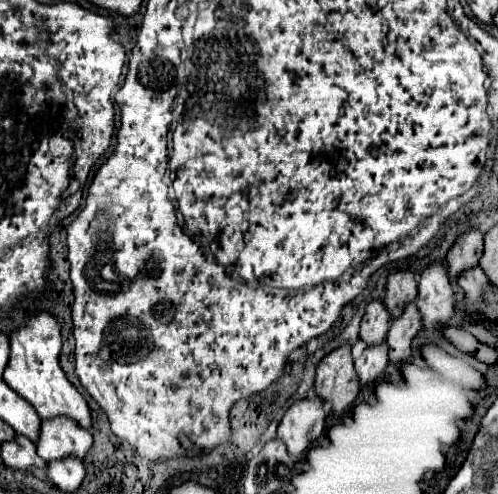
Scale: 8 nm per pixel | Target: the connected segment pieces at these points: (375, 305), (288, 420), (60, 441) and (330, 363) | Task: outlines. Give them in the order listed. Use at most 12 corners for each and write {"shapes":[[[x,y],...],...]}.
{"shapes":[[[380,300],[368,304],[360,340],[380,346],[390,328],[390,314]],[[320,400],[294,402],[278,438],[298,458],[322,434]],[[60,416],[42,420],[36,448],[46,462],[84,460],[92,434]],[[350,348],[316,368],[316,394],[342,414],[360,392]]]}

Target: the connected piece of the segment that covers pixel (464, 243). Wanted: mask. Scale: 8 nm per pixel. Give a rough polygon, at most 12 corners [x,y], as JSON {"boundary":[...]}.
{"boundary":[[468,230],[446,256],[450,282],[480,266],[482,234]]}

